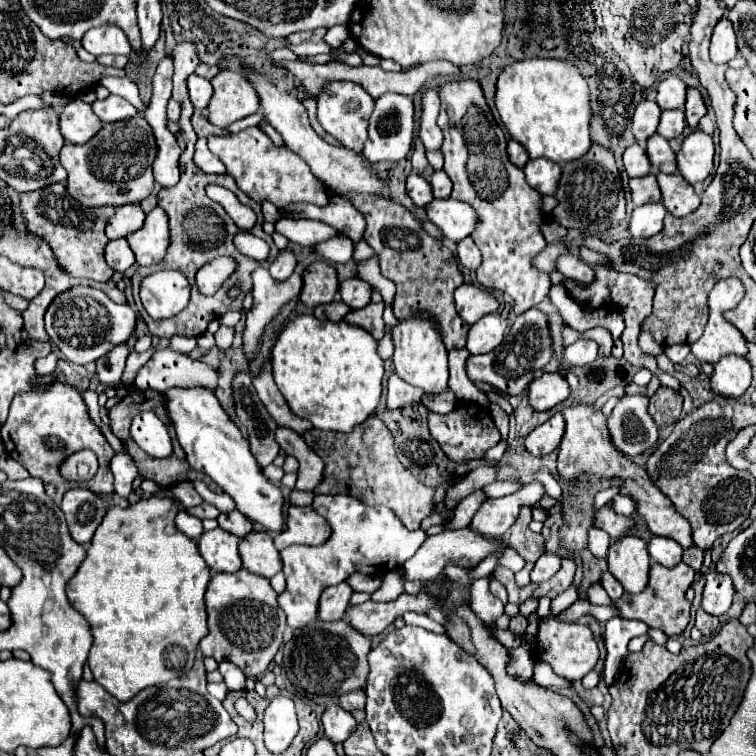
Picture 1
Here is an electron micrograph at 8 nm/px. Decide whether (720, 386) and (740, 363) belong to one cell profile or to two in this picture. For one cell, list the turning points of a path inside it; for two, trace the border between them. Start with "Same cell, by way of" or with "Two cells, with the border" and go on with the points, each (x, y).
Same cell, by way of (727, 373)

